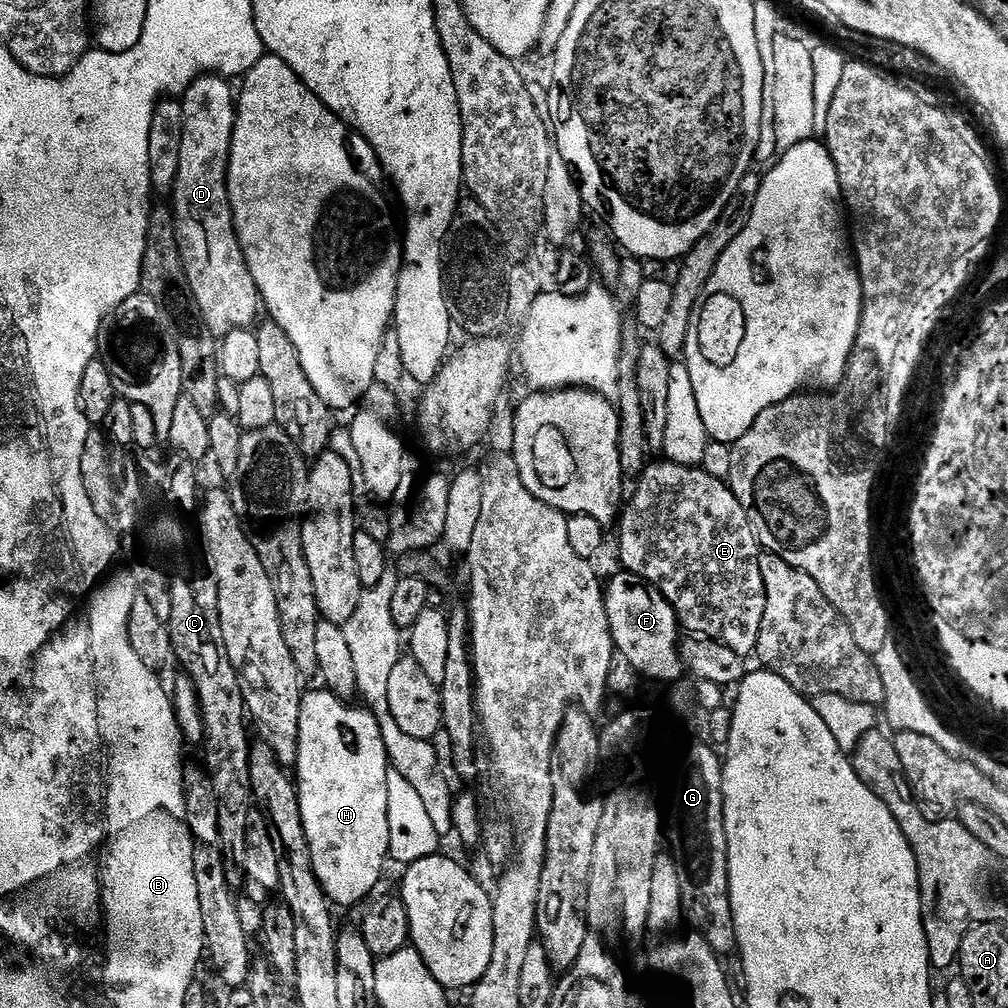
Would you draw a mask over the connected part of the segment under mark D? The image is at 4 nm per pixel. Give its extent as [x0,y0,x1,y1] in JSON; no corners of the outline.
[174,74,262,338]

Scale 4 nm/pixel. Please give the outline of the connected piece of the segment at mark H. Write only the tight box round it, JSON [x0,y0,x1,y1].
[294,690,390,902]

